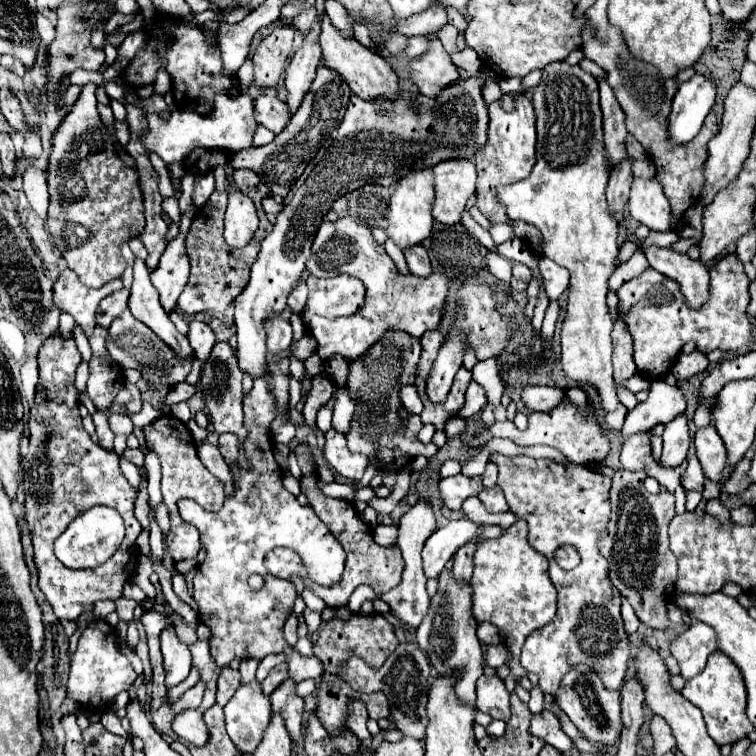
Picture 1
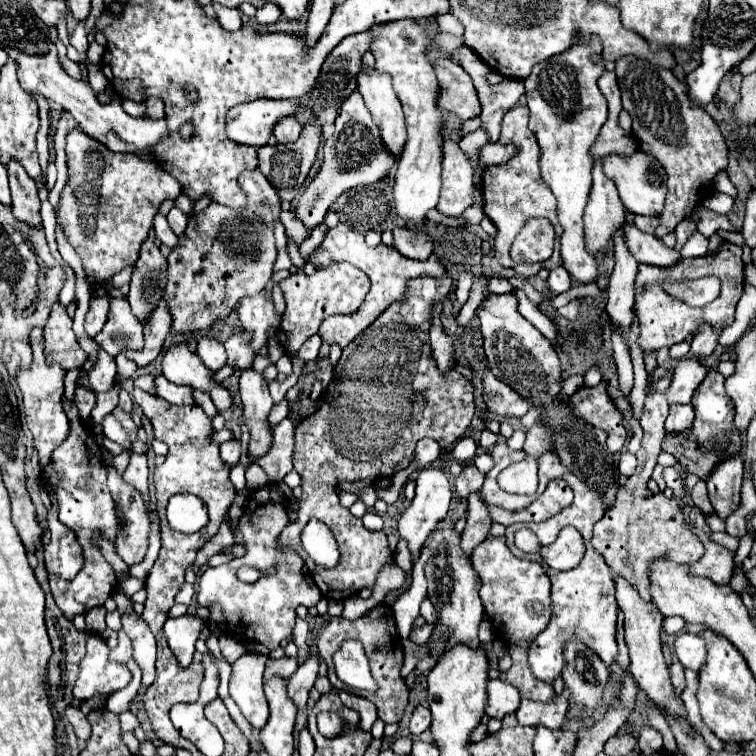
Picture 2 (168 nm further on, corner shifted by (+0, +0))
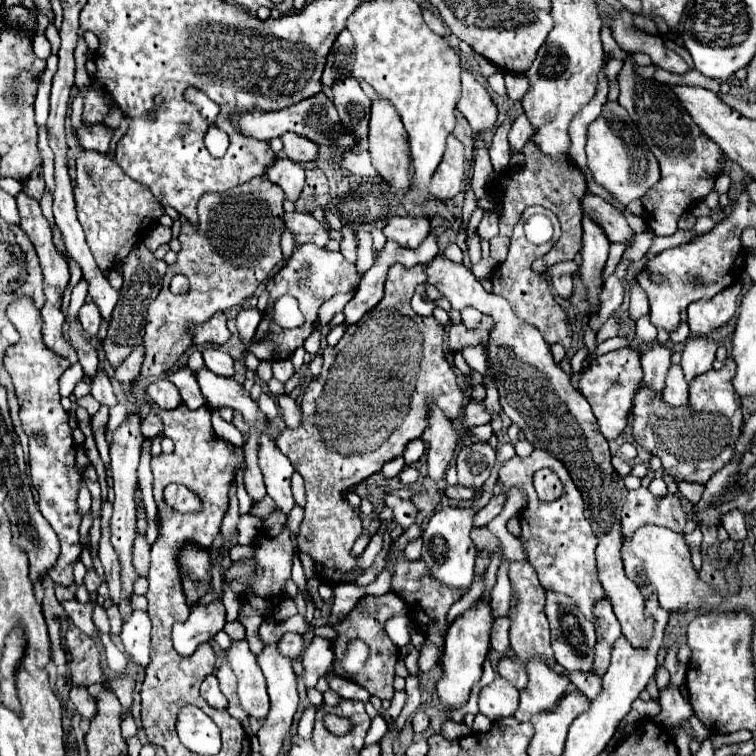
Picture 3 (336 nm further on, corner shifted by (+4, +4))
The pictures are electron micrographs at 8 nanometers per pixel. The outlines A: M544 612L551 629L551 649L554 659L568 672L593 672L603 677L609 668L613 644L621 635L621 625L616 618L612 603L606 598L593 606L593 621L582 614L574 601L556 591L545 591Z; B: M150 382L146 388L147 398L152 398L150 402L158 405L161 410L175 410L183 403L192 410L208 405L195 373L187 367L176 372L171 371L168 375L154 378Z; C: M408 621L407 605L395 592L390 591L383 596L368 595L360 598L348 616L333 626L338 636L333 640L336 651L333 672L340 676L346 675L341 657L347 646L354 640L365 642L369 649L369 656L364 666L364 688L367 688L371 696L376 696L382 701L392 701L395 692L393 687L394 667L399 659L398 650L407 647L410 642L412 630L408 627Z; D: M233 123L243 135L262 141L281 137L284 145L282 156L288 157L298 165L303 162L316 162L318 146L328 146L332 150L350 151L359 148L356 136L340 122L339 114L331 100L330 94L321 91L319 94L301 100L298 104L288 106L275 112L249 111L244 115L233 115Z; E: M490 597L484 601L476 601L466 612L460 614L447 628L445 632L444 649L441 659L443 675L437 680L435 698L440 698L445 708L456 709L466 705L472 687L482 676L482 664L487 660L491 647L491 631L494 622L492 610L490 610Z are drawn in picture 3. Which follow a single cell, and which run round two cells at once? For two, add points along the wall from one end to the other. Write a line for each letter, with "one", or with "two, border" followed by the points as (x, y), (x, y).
A: two, border (593, 621), (595, 633), (593, 670)
B: two, border (167, 375), (167, 379), (176, 388), (183, 402)
C: two, border (406, 615), (393, 615), (383, 626), (387, 637), (399, 648)
D: two, border (282, 137), (286, 132), (293, 132), (298, 136), (306, 137), (318, 145)
E: one

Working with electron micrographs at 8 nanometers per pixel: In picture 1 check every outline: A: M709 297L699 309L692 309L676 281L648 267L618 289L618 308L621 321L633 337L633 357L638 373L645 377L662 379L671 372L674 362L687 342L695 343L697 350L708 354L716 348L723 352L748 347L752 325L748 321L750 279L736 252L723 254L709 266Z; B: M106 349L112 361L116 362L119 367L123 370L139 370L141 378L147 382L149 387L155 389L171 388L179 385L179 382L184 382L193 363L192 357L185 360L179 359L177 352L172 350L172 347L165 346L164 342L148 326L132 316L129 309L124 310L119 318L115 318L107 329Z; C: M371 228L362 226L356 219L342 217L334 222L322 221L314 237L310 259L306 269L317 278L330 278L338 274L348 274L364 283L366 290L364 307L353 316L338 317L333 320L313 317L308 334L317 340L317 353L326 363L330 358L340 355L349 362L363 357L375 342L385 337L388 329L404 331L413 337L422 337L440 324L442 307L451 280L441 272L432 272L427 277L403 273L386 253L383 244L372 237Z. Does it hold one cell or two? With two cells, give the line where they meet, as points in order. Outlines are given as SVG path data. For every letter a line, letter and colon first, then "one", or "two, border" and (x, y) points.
A: one
B: one
C: one

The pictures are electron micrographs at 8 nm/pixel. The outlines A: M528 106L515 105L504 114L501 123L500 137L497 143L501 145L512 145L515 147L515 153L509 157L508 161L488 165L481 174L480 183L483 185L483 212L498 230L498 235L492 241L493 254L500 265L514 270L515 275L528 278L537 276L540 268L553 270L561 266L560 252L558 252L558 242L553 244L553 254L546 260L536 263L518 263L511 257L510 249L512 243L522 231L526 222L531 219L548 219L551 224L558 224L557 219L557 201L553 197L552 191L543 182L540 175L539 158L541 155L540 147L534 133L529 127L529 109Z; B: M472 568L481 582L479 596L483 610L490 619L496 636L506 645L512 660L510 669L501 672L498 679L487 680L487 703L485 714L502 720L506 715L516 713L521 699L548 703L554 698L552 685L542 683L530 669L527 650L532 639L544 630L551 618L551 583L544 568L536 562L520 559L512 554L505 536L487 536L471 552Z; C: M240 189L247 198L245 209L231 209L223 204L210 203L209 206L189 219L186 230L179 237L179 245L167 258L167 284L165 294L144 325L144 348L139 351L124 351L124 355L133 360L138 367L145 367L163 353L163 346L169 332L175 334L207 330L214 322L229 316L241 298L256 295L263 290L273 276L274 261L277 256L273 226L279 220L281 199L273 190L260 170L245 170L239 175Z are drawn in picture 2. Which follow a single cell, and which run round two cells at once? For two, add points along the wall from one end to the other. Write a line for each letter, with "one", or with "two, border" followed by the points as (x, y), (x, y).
A: one
B: two, border (499, 679), (511, 683), (517, 689), (520, 699)
C: two, border (163, 298), (168, 305), (172, 319), (171, 331)

